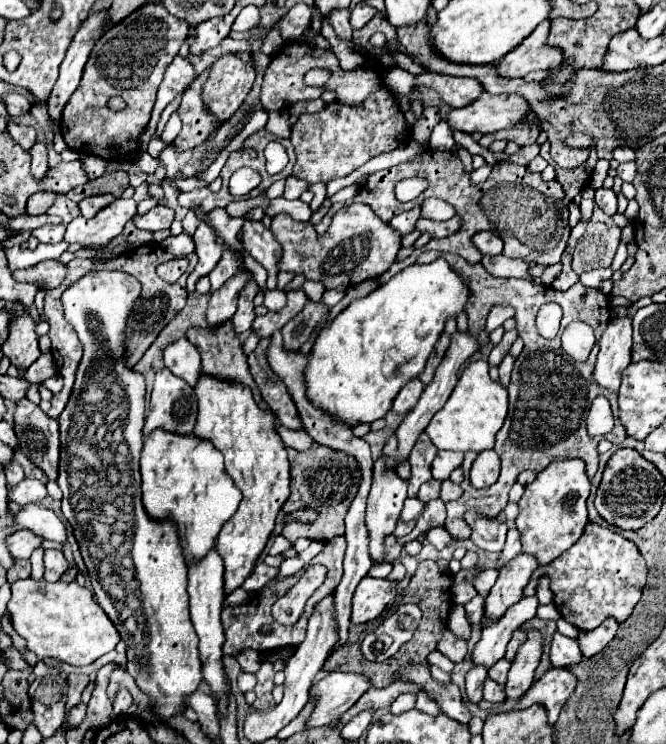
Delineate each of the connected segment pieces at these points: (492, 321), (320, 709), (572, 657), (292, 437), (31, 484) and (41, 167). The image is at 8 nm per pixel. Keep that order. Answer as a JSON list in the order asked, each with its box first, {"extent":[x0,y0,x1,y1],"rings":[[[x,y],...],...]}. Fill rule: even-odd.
[{"extent":[486,306,514,334],"rings":[[[494,306],[492,308],[492,312],[488,314],[488,320],[486,320],[486,334],[490,334],[492,330],[496,330],[496,328],[500,328],[502,324],[504,324],[504,320],[506,318],[512,318],[514,314],[512,314],[512,308],[504,308],[504,306]]]},{"extent":[308,672,372,728],"rings":[[[330,672],[318,684],[312,686],[310,696],[316,698],[316,706],[312,710],[308,728],[326,726],[338,720],[350,706],[358,702],[372,688],[372,682],[366,674],[346,674],[346,672]]]},{"extent":[550,632,580,666],"rings":[[[560,632],[554,634],[550,644],[550,660],[554,666],[572,666],[580,662],[580,648],[574,638],[568,638]]]},{"extent":[276,424,318,451],"rings":[[[276,424],[276,428],[278,428],[278,433],[287,448],[303,451],[313,445],[318,445],[315,440],[302,430],[290,430],[280,424]]]},{"extent":[8,480,48,506],"rings":[[[22,480],[10,494],[8,498],[20,506],[26,506],[26,504],[40,504],[44,498],[48,496],[46,492],[46,484],[42,484],[40,480]]]},{"extent":[30,142,48,180],"rings":[[[36,142],[34,148],[30,150],[32,156],[32,174],[34,178],[42,180],[44,174],[48,172],[48,154],[46,154],[46,146],[42,142]]]}]

